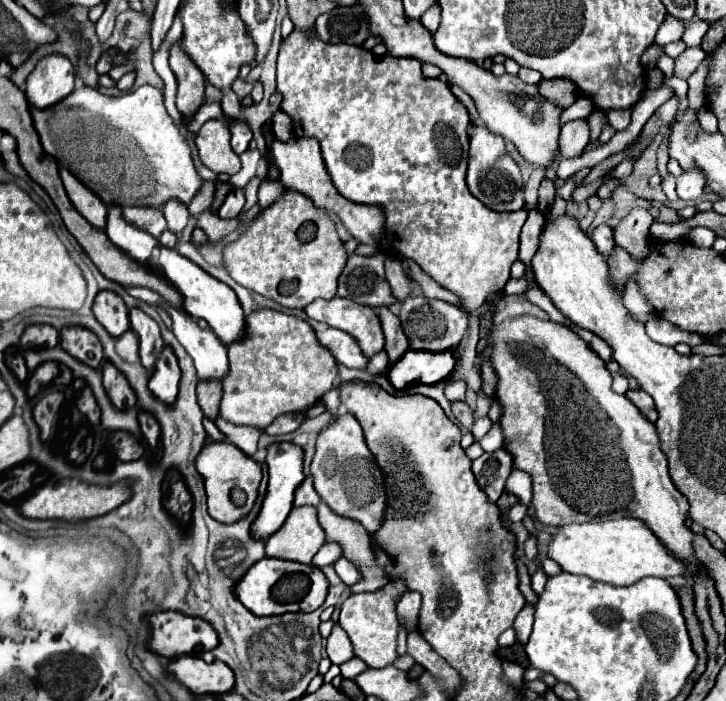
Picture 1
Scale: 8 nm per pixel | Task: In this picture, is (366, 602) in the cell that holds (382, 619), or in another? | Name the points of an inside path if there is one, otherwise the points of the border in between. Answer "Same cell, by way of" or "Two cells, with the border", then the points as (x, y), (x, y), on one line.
Same cell, by way of (371, 613)

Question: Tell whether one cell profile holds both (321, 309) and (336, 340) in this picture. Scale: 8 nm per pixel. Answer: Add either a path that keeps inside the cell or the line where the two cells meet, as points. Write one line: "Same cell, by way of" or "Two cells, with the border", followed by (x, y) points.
Two cells, with the border (323, 325), (340, 329), (354, 337), (354, 340), (357, 340), (357, 343), (359, 343), (360, 348), (363, 350), (364, 356), (370, 358)

